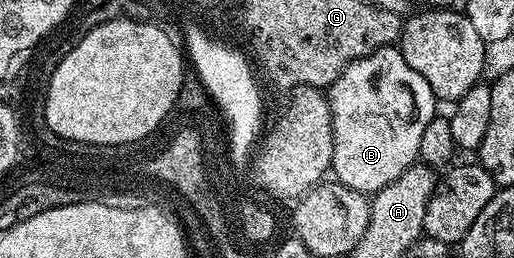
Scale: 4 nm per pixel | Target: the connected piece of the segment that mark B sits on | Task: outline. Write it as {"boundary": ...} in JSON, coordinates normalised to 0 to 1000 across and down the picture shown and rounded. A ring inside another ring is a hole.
{"boundary":[[[778,182],[739,186],[677,248],[636,345],[648,477],[648,628],[644,667],[654,709],[693,744],[724,752],[745,736],[815,620],[815,550],[823,504],[854,434],[854,391],[844,372],[831,302],[800,271]]]}

